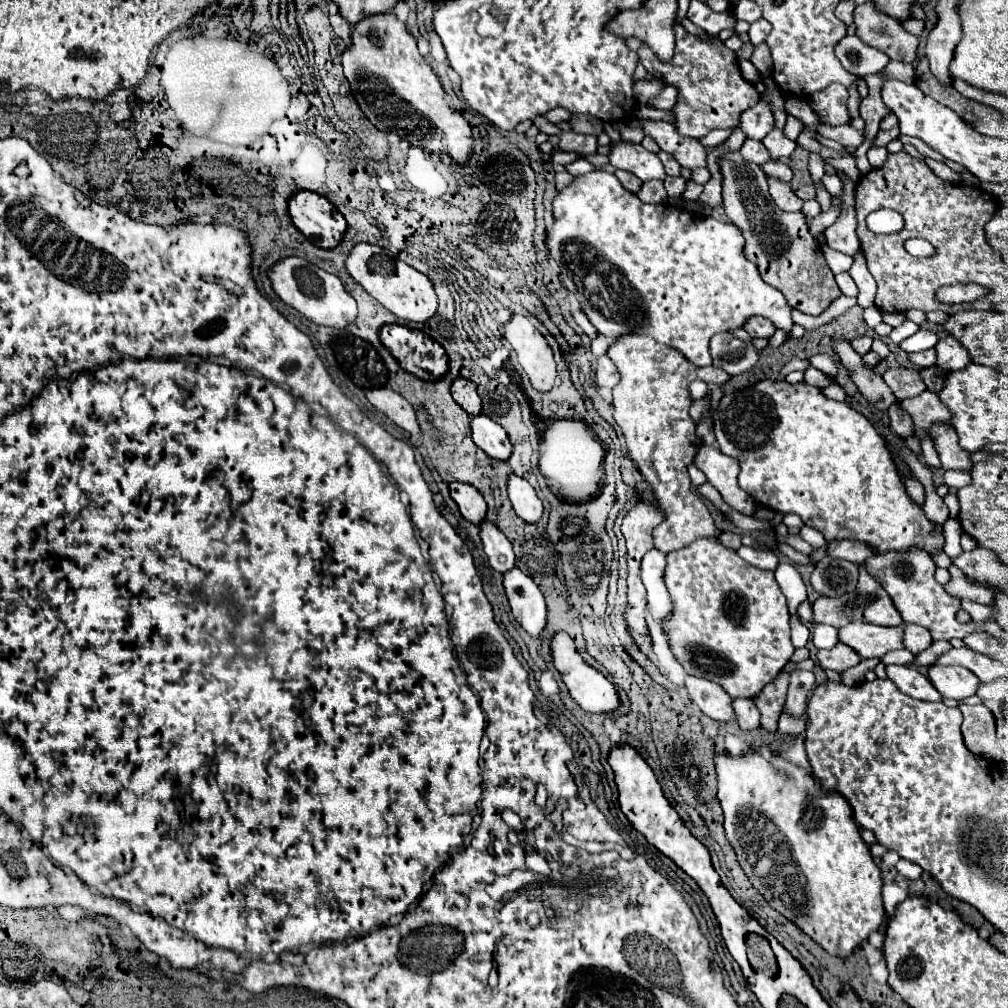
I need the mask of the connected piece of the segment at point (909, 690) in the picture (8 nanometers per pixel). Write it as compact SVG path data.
M888 665L886 667L888 679L906 695L920 699L920 701L942 701L942 695L930 685L930 681L920 675L916 669L908 665Z

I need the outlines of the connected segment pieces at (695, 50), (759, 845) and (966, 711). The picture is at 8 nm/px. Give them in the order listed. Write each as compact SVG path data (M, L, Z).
M680 23L674 25L674 37L676 47L670 61L660 61L646 43L642 43L638 55L646 67L646 79L652 79L660 73L664 85L674 85L678 89L678 99L672 107L676 131L688 137L702 137L714 129L734 129L738 125L738 117L746 109L754 107L760 99L758 89L740 75L736 53L726 49L718 35L700 39L688 33Z
M750 753L742 757L718 755L718 799L724 809L724 829L738 855L742 871L762 893L772 909L792 921L812 937L828 955L848 957L870 933L884 923L882 875L870 855L870 847L860 837L850 805L834 791L822 791L820 783L804 769L788 763L780 755L762 757Z
M960 703L960 711L964 715L962 723L962 737L966 747L986 759L998 757L996 747L996 723L984 705L964 705Z

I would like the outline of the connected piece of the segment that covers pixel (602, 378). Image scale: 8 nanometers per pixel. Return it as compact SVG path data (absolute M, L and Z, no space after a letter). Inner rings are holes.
M606 355L598 357L598 359L594 361L594 367L596 367L596 383L598 383L598 387L612 389L612 387L618 385L620 373L618 373L616 365L614 365Z

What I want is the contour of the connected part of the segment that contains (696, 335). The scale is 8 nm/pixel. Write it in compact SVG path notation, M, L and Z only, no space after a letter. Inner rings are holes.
M594 169L592 173L574 177L574 181L570 185L566 185L556 195L556 199L552 203L552 217L554 217L554 223L548 229L548 239L546 239L548 255L558 263L560 279L576 295L578 305L584 311L584 315L590 319L590 323L598 329L600 335L606 335L612 341L616 341L618 337L624 337L624 333L638 333L638 335L644 333L644 335L654 337L656 341L660 341L660 343L664 343L668 347L674 347L692 365L696 365L696 367L708 367L710 365L708 341L716 333L726 333L726 331L740 329L740 327L746 325L746 321L750 317L764 317L764 319L772 321L778 329L784 329L784 331L790 331L792 325L794 325L792 319L790 319L792 307L788 305L788 301L784 299L784 295L778 289L774 289L768 283L764 283L762 277L760 277L760 273L758 273L758 269L754 267L754 263L746 261L746 257L742 253L742 233L732 223L722 223L722 221L716 221L712 217L694 215L694 213L690 213L686 209L680 209L680 207L674 207L674 205L668 205L668 203L660 203L660 205L642 203L634 193L626 191L612 173L606 173L602 169Z

